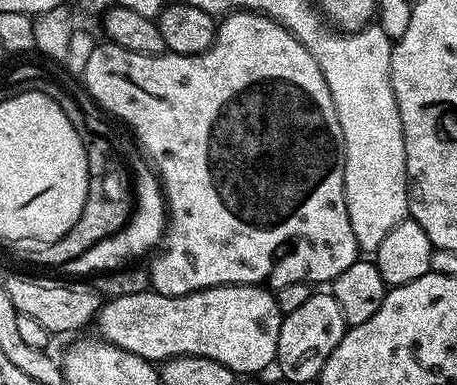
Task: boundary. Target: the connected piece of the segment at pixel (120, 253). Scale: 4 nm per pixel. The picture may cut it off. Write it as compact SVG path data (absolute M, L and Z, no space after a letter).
M123 132L118 138L118 148L123 152L125 158L132 166L132 172L134 174L134 180L136 182L136 206L134 202L133 210L129 215L129 219L126 221L126 225L123 226L119 231L102 239L100 242L94 244L89 250L82 253L82 255L66 262L61 266L61 273L68 278L84 278L88 275L91 276L108 273L109 270L121 269L123 265L131 263L132 261L138 260L140 256L144 255L149 251L151 253L161 242L164 236L164 232L167 229L167 205L166 199L163 194L163 186L158 174L155 169L149 164L149 161L143 156L141 147L137 144L133 135L128 132Z

